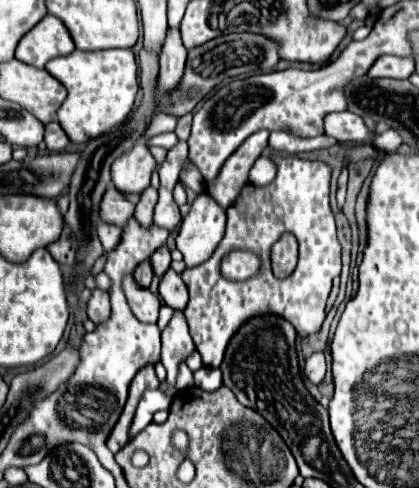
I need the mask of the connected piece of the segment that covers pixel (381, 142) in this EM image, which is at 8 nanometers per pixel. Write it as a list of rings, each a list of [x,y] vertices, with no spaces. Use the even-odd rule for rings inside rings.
[[[386,130],[386,132],[382,132],[382,134],[376,134],[374,140],[372,140],[372,146],[374,146],[374,148],[386,150],[386,152],[396,150],[400,144],[402,144],[402,138],[400,138],[394,130]]]

